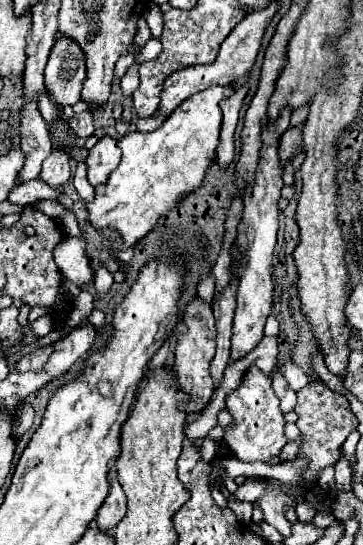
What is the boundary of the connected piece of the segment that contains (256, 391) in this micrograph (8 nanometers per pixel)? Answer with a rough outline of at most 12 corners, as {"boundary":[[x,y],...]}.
{"boundary":[[251,366],[225,397],[223,439],[241,461],[287,443],[271,377]]}

